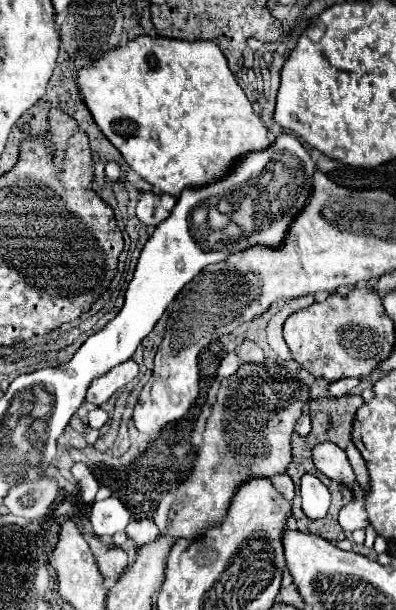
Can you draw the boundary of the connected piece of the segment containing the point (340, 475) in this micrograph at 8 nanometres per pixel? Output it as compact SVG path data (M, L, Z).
M327 441L327 443L319 445L313 451L313 461L315 461L317 469L321 473L325 473L327 477L331 477L333 481L337 481L349 489L355 487L355 475L349 465L349 459L347 459L345 451L339 449L335 443Z

